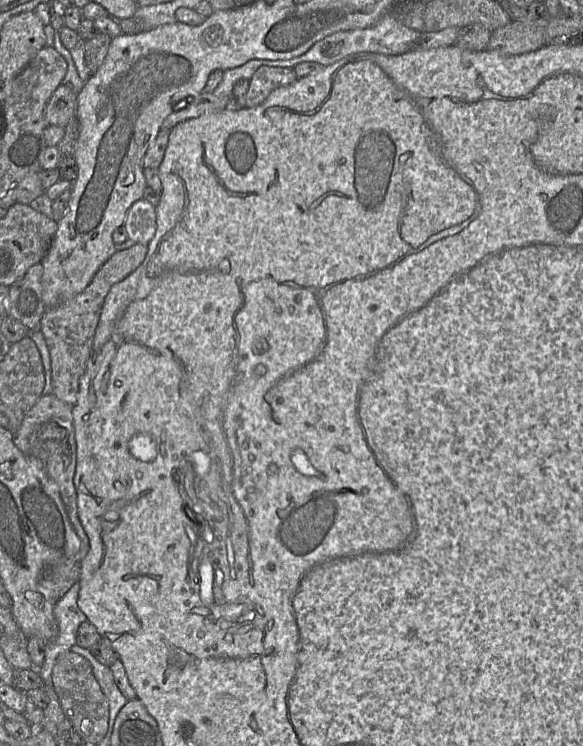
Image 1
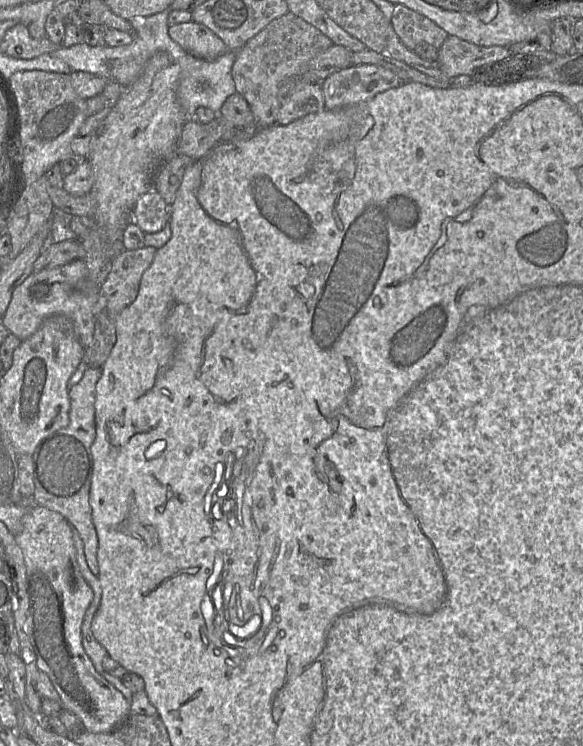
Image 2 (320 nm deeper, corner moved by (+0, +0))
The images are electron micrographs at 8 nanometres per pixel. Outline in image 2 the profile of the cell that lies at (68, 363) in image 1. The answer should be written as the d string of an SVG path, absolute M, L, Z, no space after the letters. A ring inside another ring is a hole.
M145 246L136 250L125 250L112 259L109 272L99 287L99 297L94 307L95 327L93 341L90 346L84 349L81 361L88 367L102 368L108 359L116 341L116 318L137 297L141 277L151 265L156 250L152 246Z

